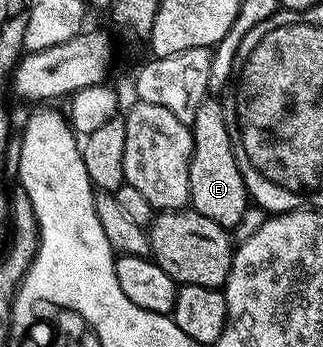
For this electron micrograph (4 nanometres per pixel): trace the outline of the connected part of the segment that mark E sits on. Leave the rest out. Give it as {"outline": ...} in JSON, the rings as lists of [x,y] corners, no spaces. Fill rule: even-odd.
{"outline":[[[206,100],[198,108],[198,116],[190,123],[192,131],[192,159],[190,160],[190,192],[188,201],[191,209],[214,220],[223,230],[231,231],[247,212],[250,199],[242,180],[242,172],[232,151],[228,125],[224,119],[224,107],[219,101]]]}

